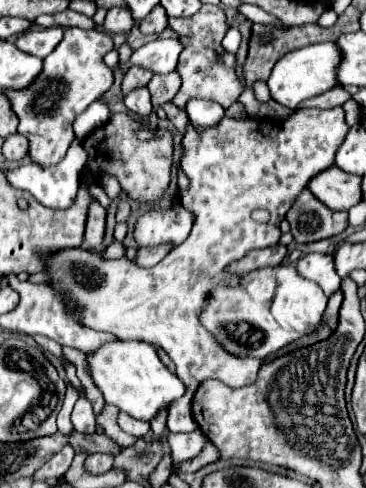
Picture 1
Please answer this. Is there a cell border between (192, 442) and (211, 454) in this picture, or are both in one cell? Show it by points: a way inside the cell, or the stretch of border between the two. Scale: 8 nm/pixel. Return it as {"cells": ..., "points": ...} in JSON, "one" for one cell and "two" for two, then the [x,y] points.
{"cells":"two","points":[[173,464],[181,464],[182,462],[192,460],[192,458],[195,458],[198,454],[200,454],[200,452],[204,449],[204,446],[209,441]]}

